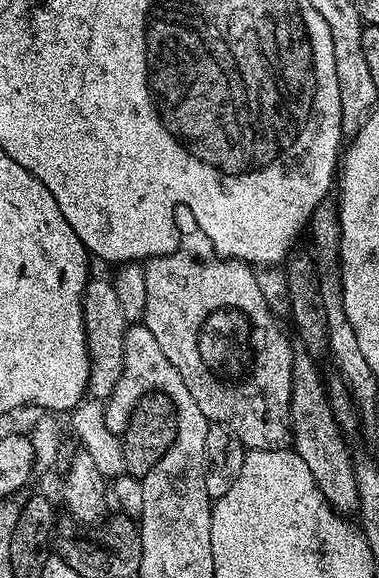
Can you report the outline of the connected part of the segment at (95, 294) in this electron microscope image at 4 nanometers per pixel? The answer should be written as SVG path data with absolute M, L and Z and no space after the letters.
M90 278L83 293L83 325L85 340L89 354L89 389L88 398L108 401L115 385L119 385L119 377L123 377L123 345L127 320L119 305L119 297L115 293L112 282L108 278Z

